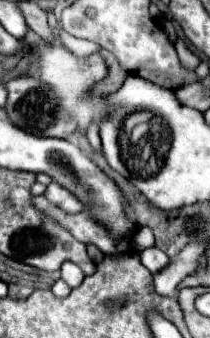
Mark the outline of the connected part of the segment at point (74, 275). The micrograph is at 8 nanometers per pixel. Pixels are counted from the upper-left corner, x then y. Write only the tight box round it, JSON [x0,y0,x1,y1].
[60,262,84,288]

